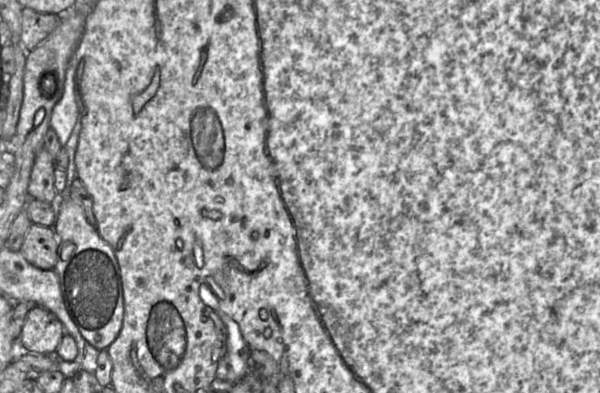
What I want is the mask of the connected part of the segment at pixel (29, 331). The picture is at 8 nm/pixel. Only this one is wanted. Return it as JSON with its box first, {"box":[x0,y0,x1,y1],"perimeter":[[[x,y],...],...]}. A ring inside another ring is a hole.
{"box":[18,306,64,355],"perimeter":[[[33,306],[26,316],[18,347],[31,353],[55,355],[64,334],[63,324],[52,312]]]}

